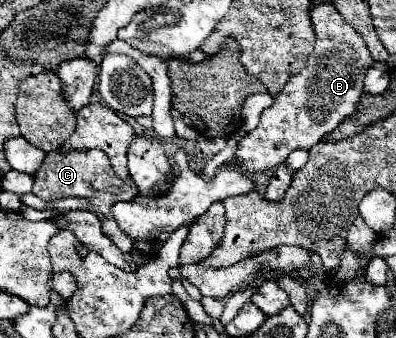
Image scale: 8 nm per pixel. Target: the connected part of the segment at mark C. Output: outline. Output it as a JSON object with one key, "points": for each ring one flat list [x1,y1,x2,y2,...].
{"points":[[85,149,85,151,51,151,45,157,45,165,37,171,35,175,35,183,33,183,33,193,43,199,43,201,57,201,63,197,85,197,89,199,91,207,89,211,93,211,99,219,101,219,101,229,103,233,123,251,123,253,131,253,133,249,133,241,129,235,121,233,119,225,113,221,111,215,111,207,117,201,129,201,133,197,137,197,137,187,135,183,127,183,121,181,111,165,109,165,109,157,105,157,105,153,101,153,101,149]]}

